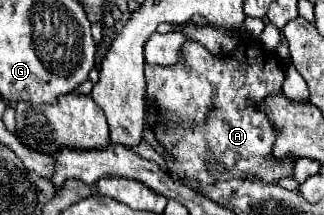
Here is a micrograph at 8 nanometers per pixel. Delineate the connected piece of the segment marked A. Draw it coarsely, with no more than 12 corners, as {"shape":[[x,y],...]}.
{"shape":[[188,42],[146,64],[156,140],[176,178],[278,184],[276,128],[254,108],[280,94],[274,52]]}

